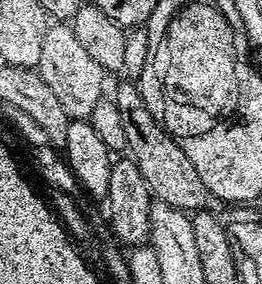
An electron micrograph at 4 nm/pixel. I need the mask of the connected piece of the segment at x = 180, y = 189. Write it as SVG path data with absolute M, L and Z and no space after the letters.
M125 81L117 87L117 92L111 95L113 104L119 109L119 118L123 125L123 134L127 137L127 151L139 173L143 173L143 181L147 181L154 200L161 200L169 207L181 212L196 213L214 210L218 206L218 199L203 185L199 173L191 165L187 153L179 149L179 145L167 134L161 126L158 116L147 109L143 101L138 84Z

